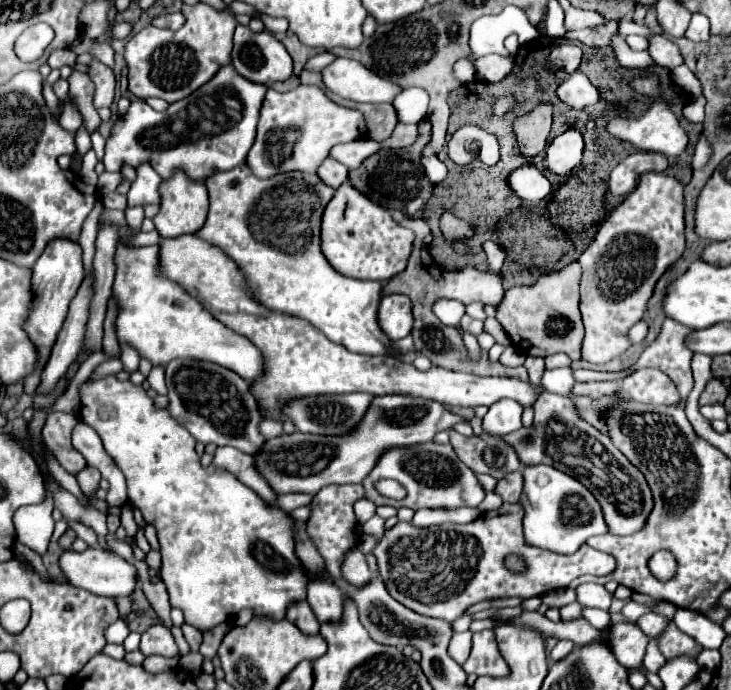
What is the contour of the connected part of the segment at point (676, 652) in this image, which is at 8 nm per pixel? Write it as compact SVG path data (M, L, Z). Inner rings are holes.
M670 624L670 628L666 630L666 636L658 638L658 644L660 644L660 650L666 656L666 660L680 656L680 654L692 654L694 656L702 650L702 646L698 646L694 638L680 632L674 624Z

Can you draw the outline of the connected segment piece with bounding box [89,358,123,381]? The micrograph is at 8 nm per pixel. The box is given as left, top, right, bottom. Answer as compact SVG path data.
M119 358L112 359L98 365L89 377L89 381L95 381L108 375L116 374L123 370L122 362Z

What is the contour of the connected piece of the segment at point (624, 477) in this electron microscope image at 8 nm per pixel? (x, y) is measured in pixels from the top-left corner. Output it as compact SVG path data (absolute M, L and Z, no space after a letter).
M544 392L542 396L538 396L534 412L534 424L530 428L520 428L502 436L502 440L506 440L514 448L520 462L524 466L554 466L556 470L562 470L568 476L576 478L580 484L584 484L600 502L610 534L628 536L642 530L654 508L654 498L644 474L638 472L638 468L610 442L606 434L602 434L598 428L594 428L580 416L578 408L574 408L574 402L570 398Z

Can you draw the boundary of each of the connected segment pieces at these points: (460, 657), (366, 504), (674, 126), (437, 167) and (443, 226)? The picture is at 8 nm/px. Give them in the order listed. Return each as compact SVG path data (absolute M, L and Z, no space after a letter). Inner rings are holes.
M462 632L462 634L454 634L452 636L448 652L452 652L452 658L458 664L464 664L468 654L470 654L470 648L472 648L472 634L470 632Z
M358 500L354 504L354 512L356 512L356 518L359 524L363 524L367 520L370 520L374 514L376 514L376 506L370 504L370 500Z
M654 100L654 104L638 118L638 120L630 120L630 118L612 118L608 124L606 124L606 130L608 134L612 134L614 138L618 140L624 140L624 142L630 142L634 148L638 150L654 150L654 152L666 152L668 156L678 156L686 150L688 146L688 136L686 132L680 128L678 124L678 118L672 114L672 110L668 108L668 104L664 104L662 100Z
M432 156L432 158L422 158L422 164L424 164L426 174L428 174L428 178L430 178L432 184L440 184L440 182L446 178L446 174L448 174L444 162L440 162L436 156Z
M444 212L440 216L440 230L444 234L444 238L448 242L456 242L456 240L466 240L466 238L472 238L474 236L474 226L456 218L454 214L450 212Z

